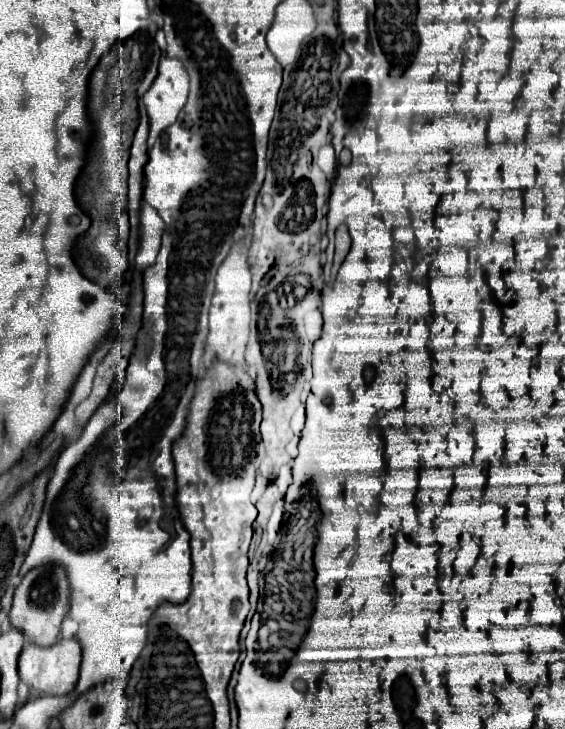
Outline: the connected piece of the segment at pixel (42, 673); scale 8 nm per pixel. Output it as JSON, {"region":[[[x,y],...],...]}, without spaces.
{"region":[[[58,638],[58,642],[52,646],[36,646],[34,642],[26,642],[18,660],[18,674],[28,684],[32,696],[52,696],[52,692],[56,692],[62,686],[74,688],[78,680],[80,660],[82,648],[76,638]]]}

